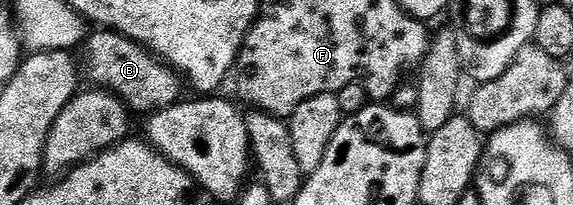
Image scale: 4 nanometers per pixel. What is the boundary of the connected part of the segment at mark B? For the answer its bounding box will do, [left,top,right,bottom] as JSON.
[79,30,183,113]

